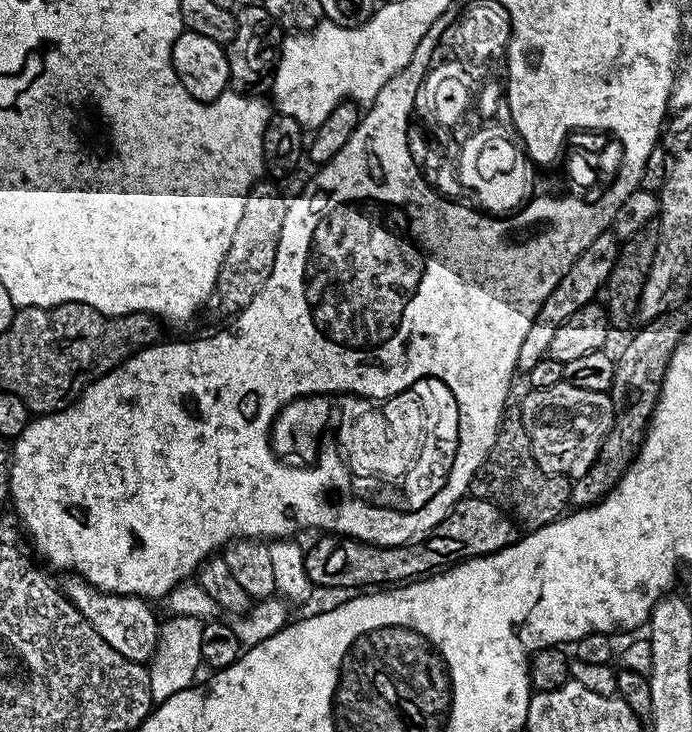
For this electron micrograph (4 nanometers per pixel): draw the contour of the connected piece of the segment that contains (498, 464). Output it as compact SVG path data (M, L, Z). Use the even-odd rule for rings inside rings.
M505 414L498 426L498 438L494 438L490 454L486 454L486 462L482 462L474 474L470 492L498 506L498 510L505 512L521 529L531 530L565 515L571 489L572 480L569 477L556 476L538 466L530 446L530 434L526 434L526 426L519 415Z

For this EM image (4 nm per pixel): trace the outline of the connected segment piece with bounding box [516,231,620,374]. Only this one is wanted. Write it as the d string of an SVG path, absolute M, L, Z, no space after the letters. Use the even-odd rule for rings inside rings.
M607 231L601 232L594 238L594 242L590 242L586 246L586 250L582 250L582 254L578 254L578 258L570 266L570 270L566 270L566 274L562 274L562 282L558 282L558 286L554 286L554 290L550 290L550 298L546 298L546 302L542 302L530 330L526 330L526 339L522 341L522 346L518 349L518 362L516 363L516 367L521 373L527 374L534 366L538 366L538 362L548 356L548 347L553 341L554 332L572 314L582 310L587 304L593 303L599 292L601 295L605 291L610 278L610 270L614 270L614 262L619 253L620 244L615 235L611 231Z

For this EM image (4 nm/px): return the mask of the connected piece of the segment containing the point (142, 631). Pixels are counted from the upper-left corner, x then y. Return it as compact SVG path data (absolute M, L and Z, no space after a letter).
M72 574L68 581L62 584L62 591L68 597L69 602L80 611L80 615L122 654L131 660L141 662L151 661L156 653L156 645L159 642L161 625L152 613L153 605L149 601L138 596L119 596L113 592L100 592L93 584L88 584L81 576Z

